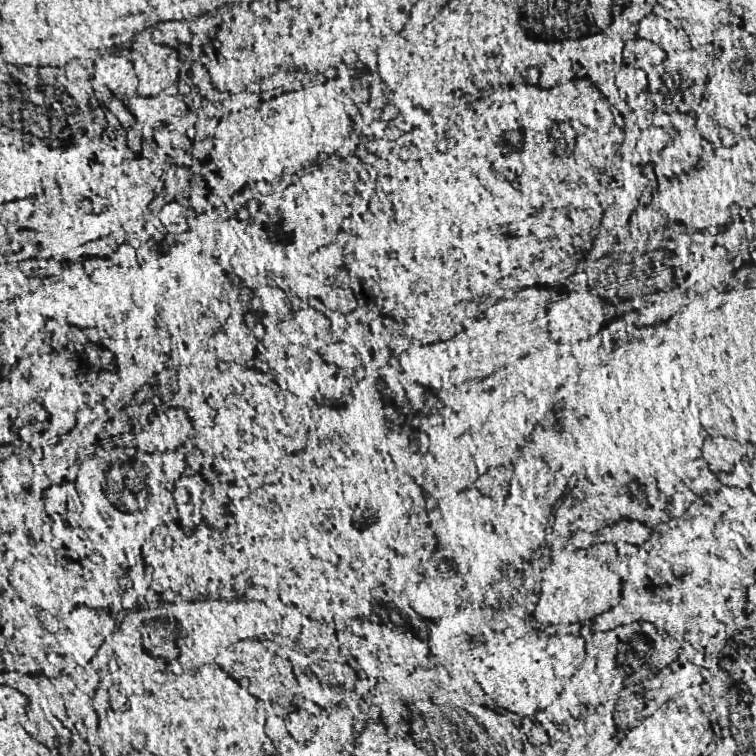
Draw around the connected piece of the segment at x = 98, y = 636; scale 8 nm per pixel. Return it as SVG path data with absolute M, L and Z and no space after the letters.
M76 606L56 630L62 656L84 664L102 646L102 642L116 630L116 616L106 610Z

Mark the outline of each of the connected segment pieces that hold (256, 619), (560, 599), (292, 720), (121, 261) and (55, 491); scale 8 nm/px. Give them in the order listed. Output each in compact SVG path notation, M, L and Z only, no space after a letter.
M206 598L160 604L158 608L142 608L122 616L120 628L112 636L114 654L122 666L128 666L138 674L150 674L158 670L176 676L194 674L232 644L258 634L278 632L278 622L280 616L272 608L258 602Z
M560 550L542 570L542 584L534 616L540 622L562 622L562 624L594 618L616 604L620 590L622 590L622 578L598 556L588 556L586 552L574 552L574 550Z
M300 710L300 712L294 712L292 716L286 718L286 728L296 742L302 742L302 740L310 738L310 734L316 730L316 724L312 722L312 718L304 710Z
M120 244L108 260L120 268L128 268L128 266L136 264L136 250L130 244Z
M60 486L44 490L44 506L52 520L60 520L66 514L66 496L60 492Z

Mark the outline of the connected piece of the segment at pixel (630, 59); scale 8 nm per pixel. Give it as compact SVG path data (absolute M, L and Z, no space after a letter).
M636 36L632 40L628 40L626 48L624 48L624 62L642 70L648 70L656 64L660 64L666 58L666 52L656 46L650 40L644 40L642 36Z

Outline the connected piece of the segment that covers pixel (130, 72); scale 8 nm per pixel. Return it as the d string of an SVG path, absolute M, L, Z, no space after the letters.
M98 54L92 66L92 76L100 84L106 84L114 92L114 96L122 100L138 94L138 76L124 54Z

